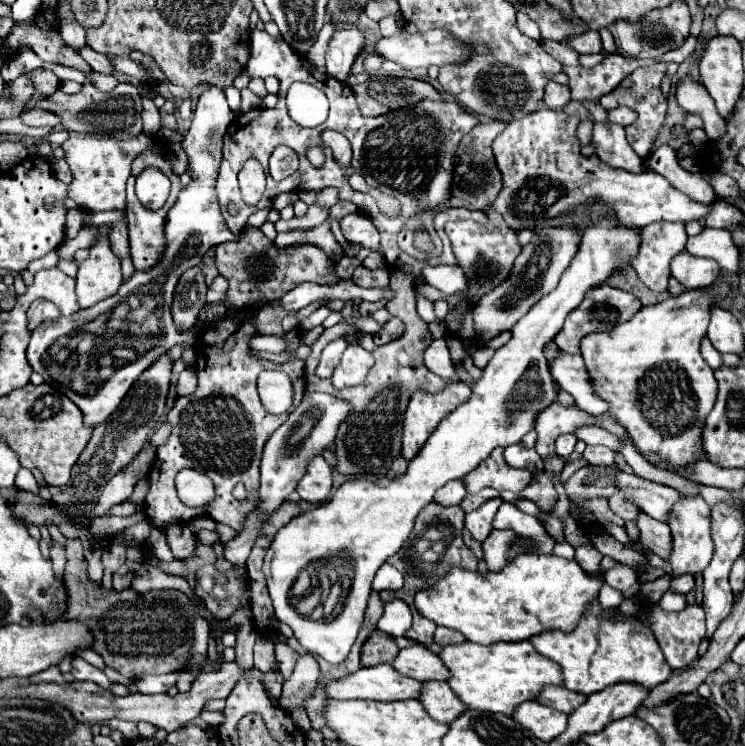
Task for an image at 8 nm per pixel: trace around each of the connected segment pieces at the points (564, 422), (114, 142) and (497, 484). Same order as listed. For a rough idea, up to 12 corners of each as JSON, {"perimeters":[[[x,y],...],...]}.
{"perimeters":[[[557,402],[537,420],[535,450],[545,460],[555,454],[555,438],[593,424],[577,406]],[[70,132],[61,144],[69,198],[85,210],[123,210],[131,162],[151,146]],[[493,450],[463,478],[469,494],[485,486],[515,492],[533,476]]]}

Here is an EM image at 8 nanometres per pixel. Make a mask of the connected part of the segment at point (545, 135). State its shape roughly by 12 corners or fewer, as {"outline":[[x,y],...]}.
{"outline":[[541,108],[493,142],[513,230],[603,202],[625,226],[703,222],[661,174],[583,156]]}

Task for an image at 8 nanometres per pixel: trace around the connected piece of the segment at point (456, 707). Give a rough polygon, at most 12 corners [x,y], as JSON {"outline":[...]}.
{"outline":[[423,682],[417,700],[435,722],[451,724],[465,704],[447,682]]}

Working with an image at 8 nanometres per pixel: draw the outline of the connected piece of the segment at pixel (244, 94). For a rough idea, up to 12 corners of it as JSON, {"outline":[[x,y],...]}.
{"outline":[[249,88],[241,90],[241,108],[259,108],[261,98],[257,98]]}

